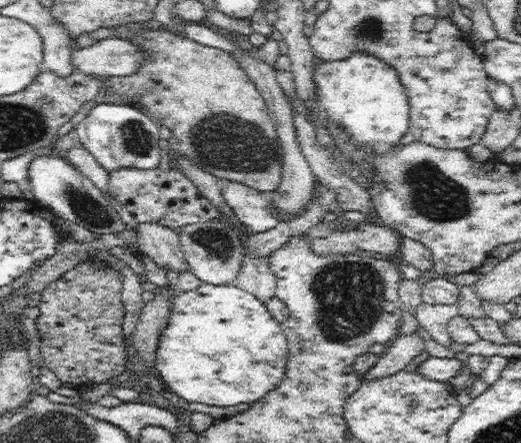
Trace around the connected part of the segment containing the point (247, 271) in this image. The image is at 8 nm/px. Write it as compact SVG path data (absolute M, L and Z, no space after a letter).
M249 230L244 233L245 256L241 262L240 272L234 278L232 284L240 289L254 294L260 301L265 302L275 295L277 285L276 275L270 269L268 255L263 257L252 257L248 255L247 236L252 234Z

